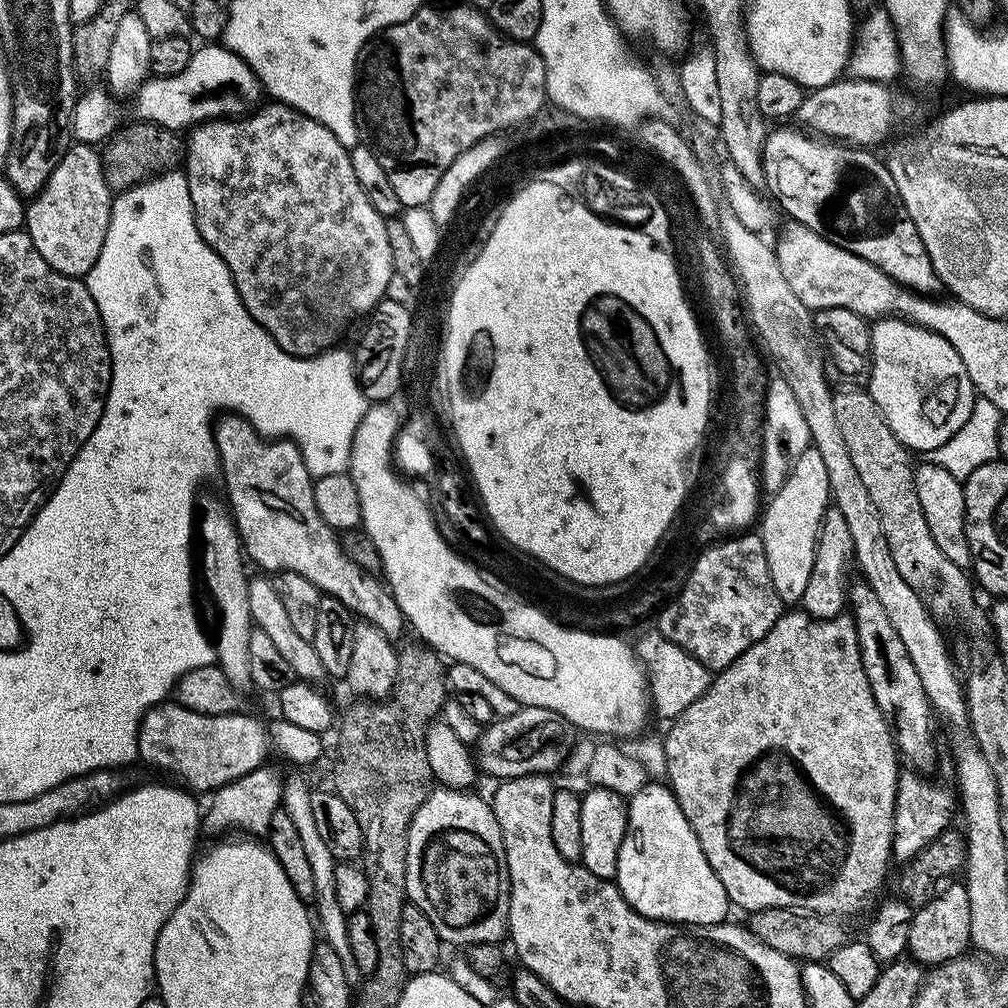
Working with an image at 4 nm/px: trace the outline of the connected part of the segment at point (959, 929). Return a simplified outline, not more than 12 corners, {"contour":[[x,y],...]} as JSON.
{"contour":[[945,883],[912,913],[908,952],[950,962],[972,943],[968,886]]}

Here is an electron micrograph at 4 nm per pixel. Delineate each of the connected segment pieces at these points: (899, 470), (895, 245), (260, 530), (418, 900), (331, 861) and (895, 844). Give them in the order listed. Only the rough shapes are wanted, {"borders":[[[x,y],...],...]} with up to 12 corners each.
{"borders":[[[863,387],[834,414],[898,574],[937,621],[978,619],[938,550],[913,457]],[[764,137],[787,215],[903,288],[942,285],[875,151]],[[215,421],[243,551],[399,641],[391,588],[314,506],[301,448]],[[436,786],[408,831],[406,894],[445,945],[500,944],[498,818]],[[287,779],[281,805],[301,836],[315,886],[321,937],[353,985],[348,914],[337,900],[338,862],[321,839],[311,789]],[[904,770],[896,787],[892,854],[916,857],[958,812],[958,796]]]}

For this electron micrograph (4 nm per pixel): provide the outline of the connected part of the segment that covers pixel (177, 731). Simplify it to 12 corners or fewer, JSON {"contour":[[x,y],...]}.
{"contour":[[154,704],[139,759],[211,794],[267,761],[267,730],[235,711]]}

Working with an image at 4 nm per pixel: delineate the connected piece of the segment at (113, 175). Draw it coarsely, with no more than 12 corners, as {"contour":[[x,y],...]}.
{"contour":[[147,122],[121,127],[102,148],[116,194],[173,171],[182,140]]}

